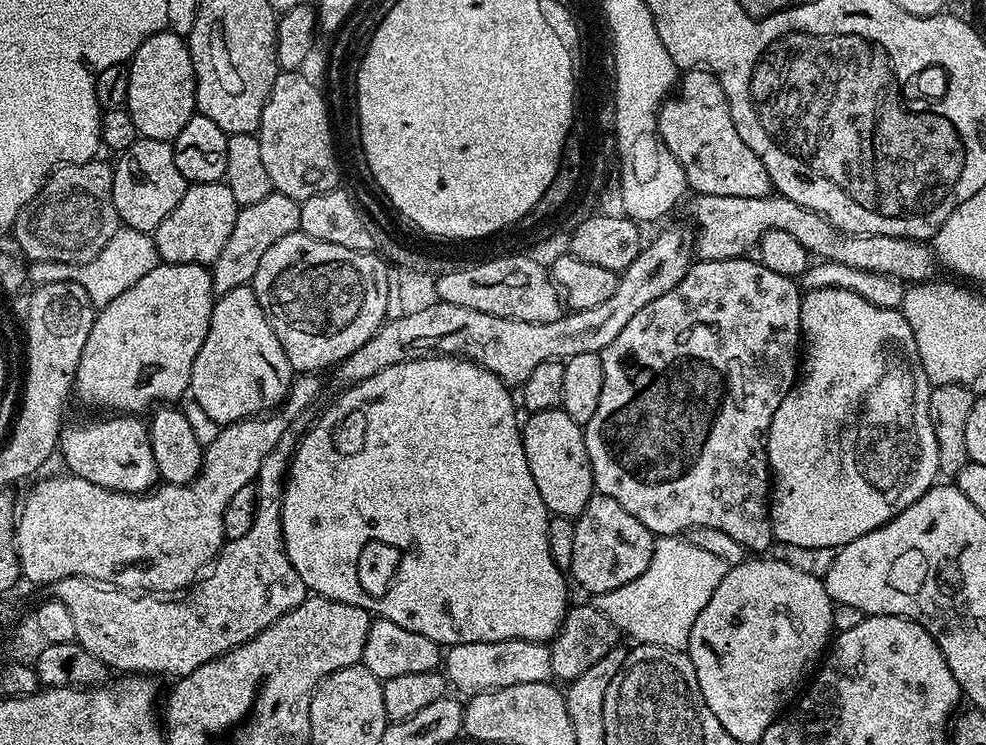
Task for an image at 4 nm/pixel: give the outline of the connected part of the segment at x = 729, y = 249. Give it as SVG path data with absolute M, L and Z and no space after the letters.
M718 194L697 195L692 216L700 227L694 236L694 248L702 260L739 260L759 245L762 234L770 230L786 230L794 234L802 246L816 258L842 262L858 270L893 276L901 282L928 282L938 269L935 252L923 240L907 240L897 236L849 236L841 234L814 210L798 206L785 196L769 194L762 198L730 198Z

